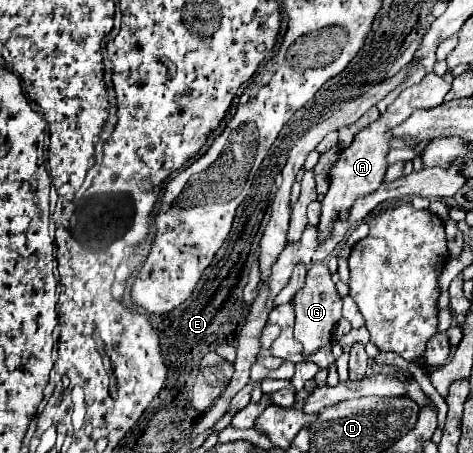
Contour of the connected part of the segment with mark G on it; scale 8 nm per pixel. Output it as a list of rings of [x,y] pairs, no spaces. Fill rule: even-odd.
[[[316,263],[308,269],[306,285],[294,297],[294,311],[296,311],[294,337],[304,345],[306,355],[324,347],[332,339],[332,331],[340,319],[342,299],[334,287],[334,281],[330,279],[330,269],[326,263]]]

